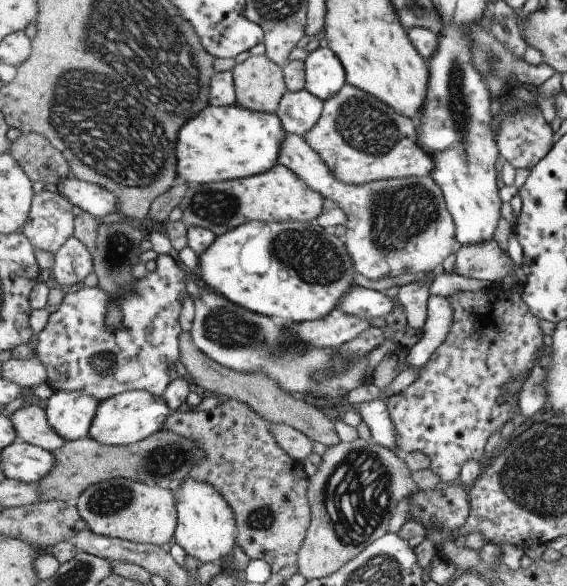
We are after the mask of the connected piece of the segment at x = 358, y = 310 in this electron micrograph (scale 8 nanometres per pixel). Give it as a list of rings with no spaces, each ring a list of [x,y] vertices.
[[[352,285],[352,289],[340,299],[336,310],[342,311],[344,315],[354,315],[364,319],[378,317],[384,319],[386,315],[396,311],[396,303],[382,291]]]

